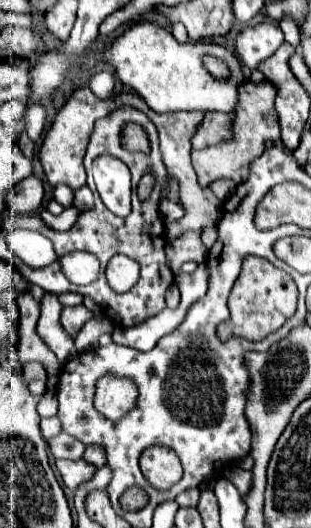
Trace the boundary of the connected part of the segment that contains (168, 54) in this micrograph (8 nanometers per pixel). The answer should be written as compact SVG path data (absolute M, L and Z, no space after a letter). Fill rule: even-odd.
M140 22L128 28L110 50L104 52L92 52L82 58L84 68L92 68L98 60L110 62L118 74L118 78L128 84L136 94L140 94L146 104L154 112L178 112L178 110L214 110L232 114L238 106L238 86L244 80L242 62L238 62L238 56L230 50L226 50L220 44L214 42L184 42L178 44L174 38L170 38L170 32L160 28L152 22ZM202 54L214 54L228 62L232 76L226 82L214 80L206 68L202 66Z

